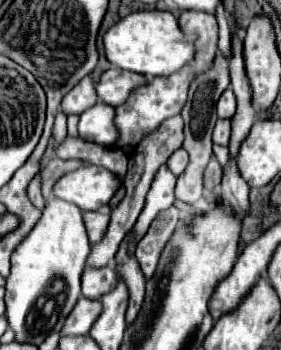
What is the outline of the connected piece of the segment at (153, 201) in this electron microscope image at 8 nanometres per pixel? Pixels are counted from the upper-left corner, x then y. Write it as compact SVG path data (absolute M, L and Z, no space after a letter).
M162 165L158 169L156 177L154 177L154 183L152 183L148 195L146 195L146 205L142 209L142 215L138 217L138 223L134 225L136 237L130 243L130 253L134 253L136 243L144 237L144 233L148 231L152 219L160 211L164 211L164 209L168 209L172 205L172 201L174 201L174 185L176 185L176 175L166 165Z

